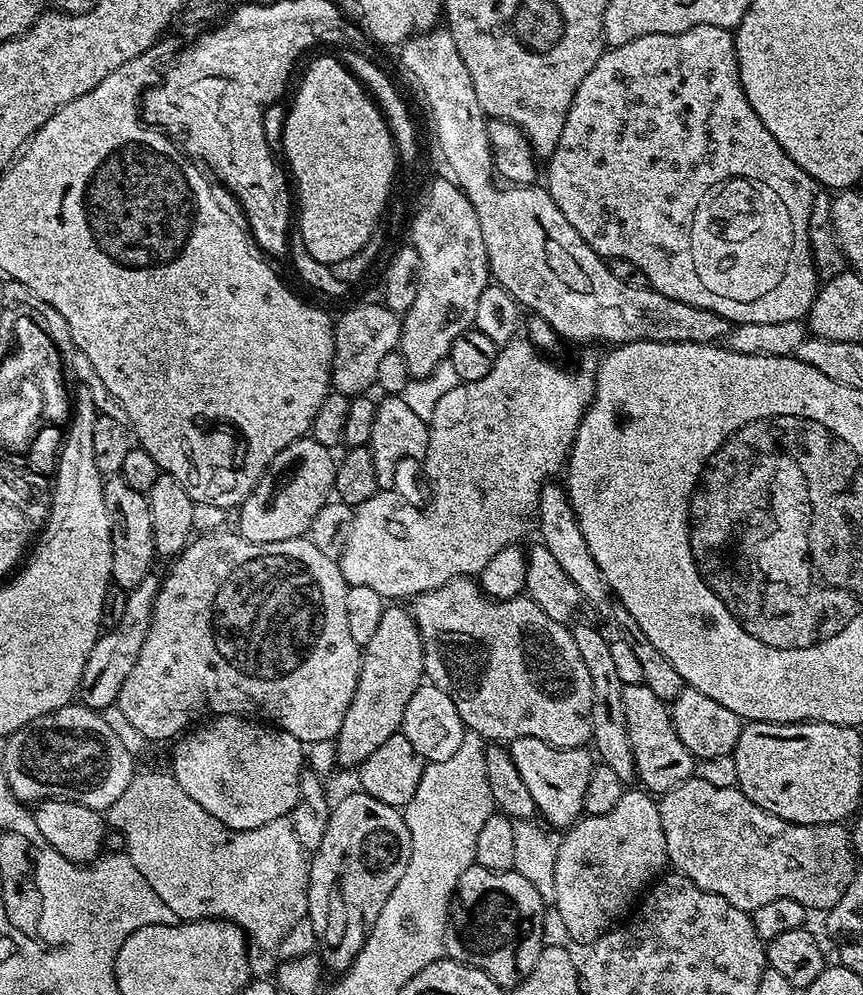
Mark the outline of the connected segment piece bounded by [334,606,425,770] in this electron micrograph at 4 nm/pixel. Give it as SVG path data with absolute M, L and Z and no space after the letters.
M388 606L385 607L382 614L382 622L378 622L378 630L374 630L374 638L370 638L368 644L363 645L362 655L360 657L360 677L358 678L358 686L354 690L354 698L350 702L350 710L346 710L346 718L342 718L342 730L336 735L334 747L336 747L336 760L344 768L359 769L362 762L366 762L366 758L370 758L370 754L374 754L374 750L378 750L378 746L382 746L382 742L386 742L386 738L390 738L396 732L401 731L403 722L403 711L406 710L406 704L413 697L414 692L421 686L425 679L424 674L424 647L422 646L422 638L415 620L412 619L412 613L404 606Z

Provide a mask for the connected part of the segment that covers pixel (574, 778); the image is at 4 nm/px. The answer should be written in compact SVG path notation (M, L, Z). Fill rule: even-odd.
M523 736L511 741L510 751L526 790L534 797L537 813L545 816L554 827L567 830L581 819L586 798L586 782L594 767L594 756L587 747L555 748L533 736Z

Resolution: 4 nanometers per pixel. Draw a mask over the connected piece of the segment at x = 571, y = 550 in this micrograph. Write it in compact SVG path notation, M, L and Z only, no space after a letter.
M549 482L541 487L539 494L539 514L537 516L536 530L540 532L539 539L544 543L562 567L566 576L570 578L583 598L583 601L600 616L606 618L614 608L614 598L611 588L605 580L605 576L598 568L593 555L586 546L586 540L582 535L581 527L578 525L577 515L574 514L572 503L569 502L567 489L563 485L556 485L556 482Z

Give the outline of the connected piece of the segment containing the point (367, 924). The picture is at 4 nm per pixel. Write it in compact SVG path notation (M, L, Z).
M362 790L355 791L331 805L326 832L321 845L311 853L308 865L306 919L314 926L316 948L320 952L321 962L335 974L347 972L352 965L374 922L378 922L378 914L382 914L386 898L390 898L394 886L398 886L402 874L406 874L406 866L410 866L410 830L404 821L403 811L386 806L386 802L378 802L378 798L370 798L370 794Z

